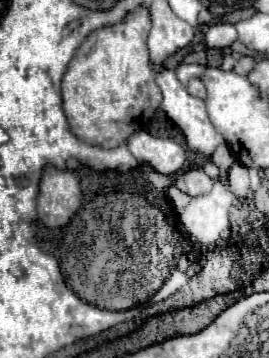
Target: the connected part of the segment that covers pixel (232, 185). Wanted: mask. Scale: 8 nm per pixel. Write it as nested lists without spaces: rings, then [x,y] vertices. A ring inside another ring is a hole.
[[[234,163],[228,171],[228,189],[236,199],[246,199],[250,189],[249,169],[240,163]]]

